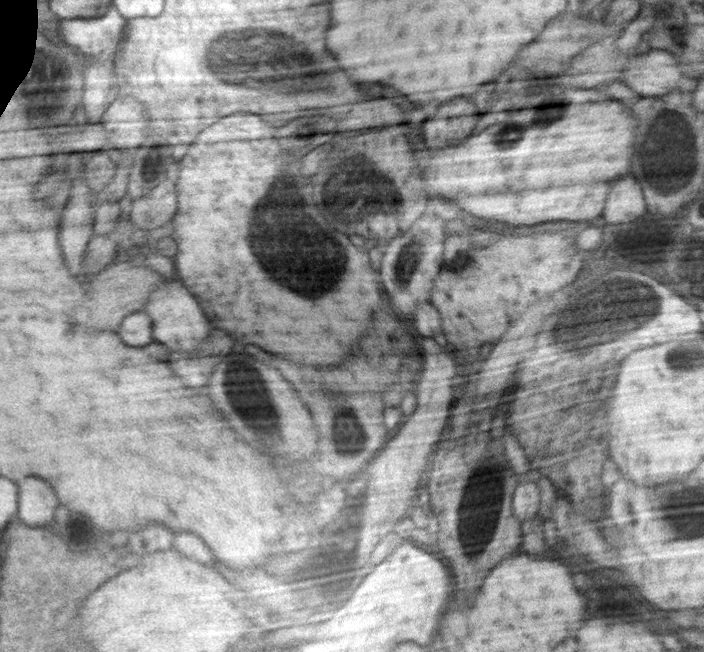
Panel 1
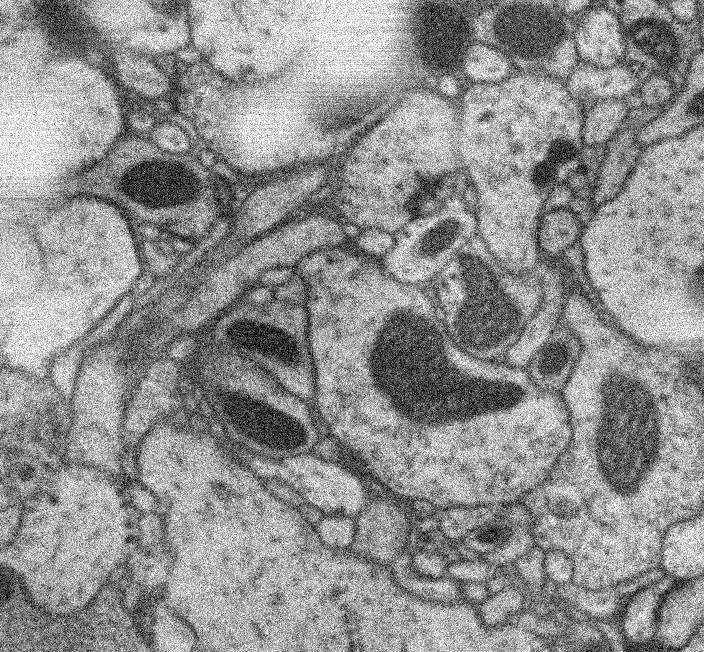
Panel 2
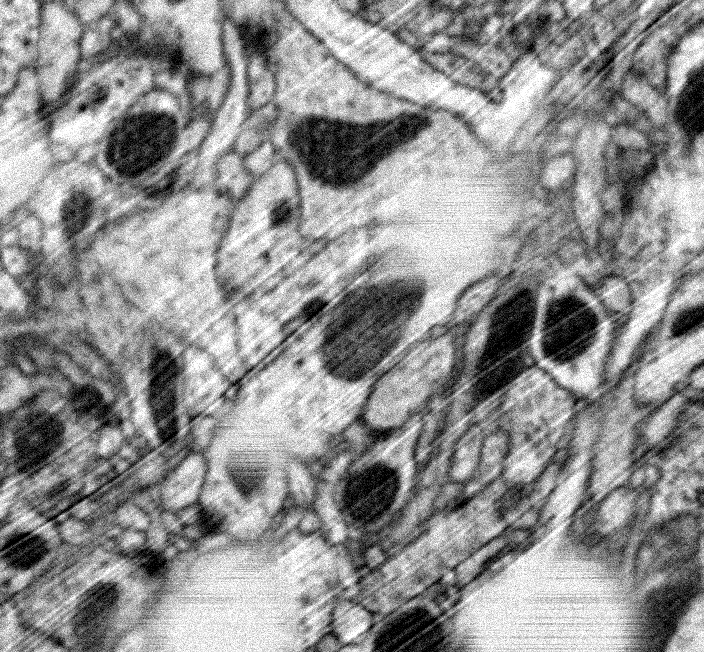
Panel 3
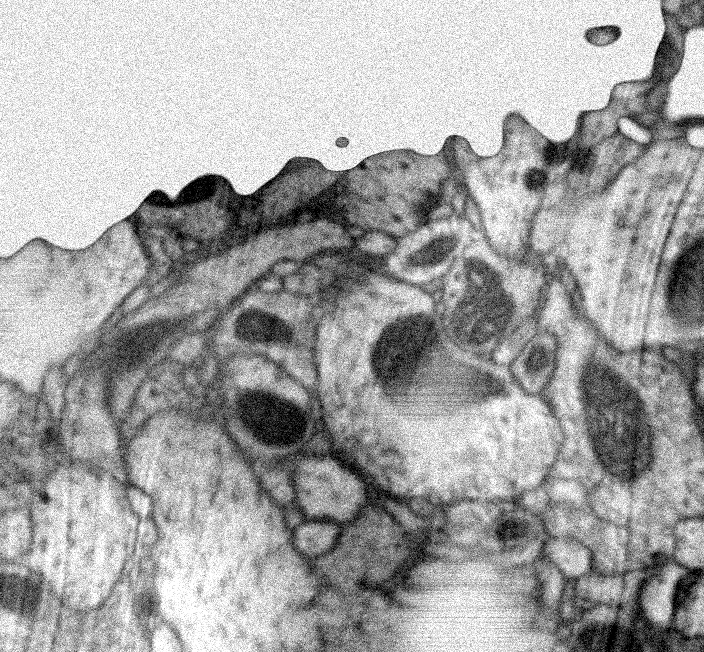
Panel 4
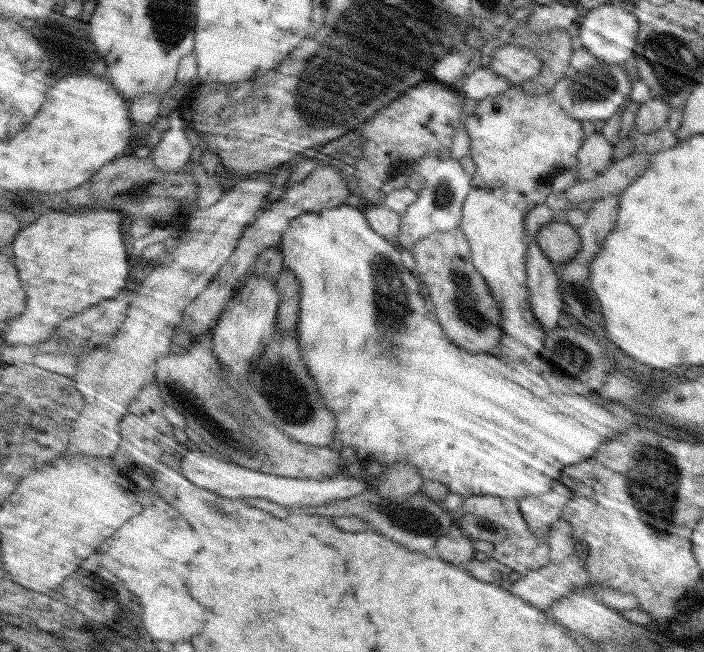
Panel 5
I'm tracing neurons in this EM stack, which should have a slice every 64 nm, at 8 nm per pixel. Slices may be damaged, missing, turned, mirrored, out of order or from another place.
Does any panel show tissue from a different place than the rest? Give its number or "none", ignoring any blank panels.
3

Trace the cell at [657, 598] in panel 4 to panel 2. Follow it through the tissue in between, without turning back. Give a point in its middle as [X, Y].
[640, 615]

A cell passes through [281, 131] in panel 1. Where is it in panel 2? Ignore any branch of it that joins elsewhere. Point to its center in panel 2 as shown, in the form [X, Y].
[550, 368]

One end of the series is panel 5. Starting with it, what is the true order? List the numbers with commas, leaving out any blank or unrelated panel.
5, 2, 4, 1

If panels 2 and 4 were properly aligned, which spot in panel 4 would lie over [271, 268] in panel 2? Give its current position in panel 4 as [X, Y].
[278, 263]

